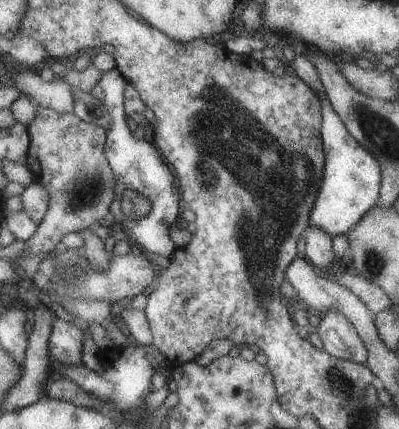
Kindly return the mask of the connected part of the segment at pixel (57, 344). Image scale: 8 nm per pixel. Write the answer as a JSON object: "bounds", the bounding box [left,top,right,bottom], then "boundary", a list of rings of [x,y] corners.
{"bounds":[49,315,83,366],"boundary":[[[55,315],[49,340],[50,357],[66,366],[83,366],[83,330]]]}

